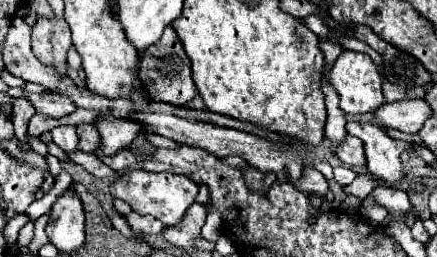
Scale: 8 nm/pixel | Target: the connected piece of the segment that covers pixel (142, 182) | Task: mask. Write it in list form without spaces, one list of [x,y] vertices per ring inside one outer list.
[[[129,170],[129,172],[117,176],[117,180],[111,184],[109,192],[113,198],[125,200],[133,208],[133,212],[149,214],[149,216],[161,220],[165,226],[175,226],[183,218],[185,210],[195,202],[199,186],[195,182],[191,182],[189,178],[177,176],[177,174],[151,174],[151,172],[143,172],[143,170]]]

